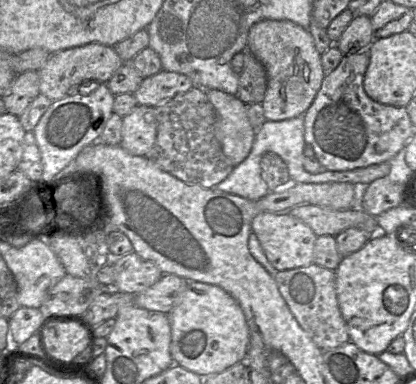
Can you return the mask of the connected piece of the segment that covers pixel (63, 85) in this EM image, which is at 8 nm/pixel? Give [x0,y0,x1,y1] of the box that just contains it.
[39,43,124,101]

